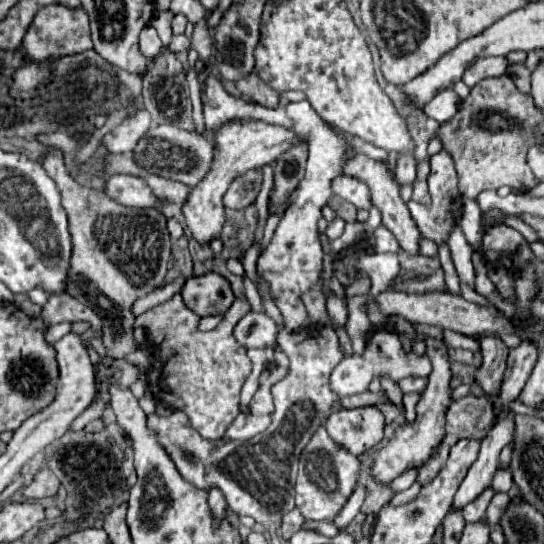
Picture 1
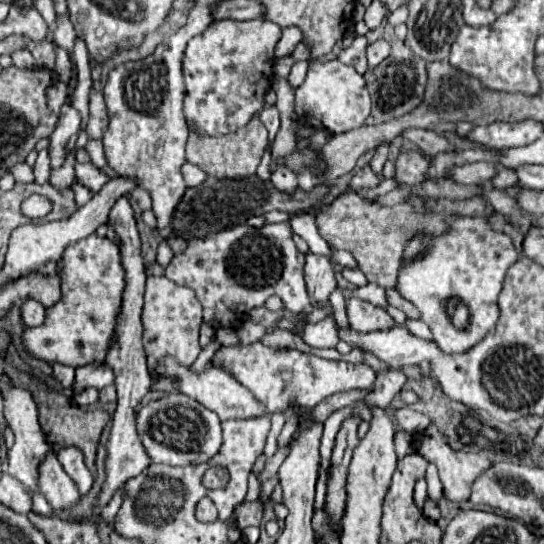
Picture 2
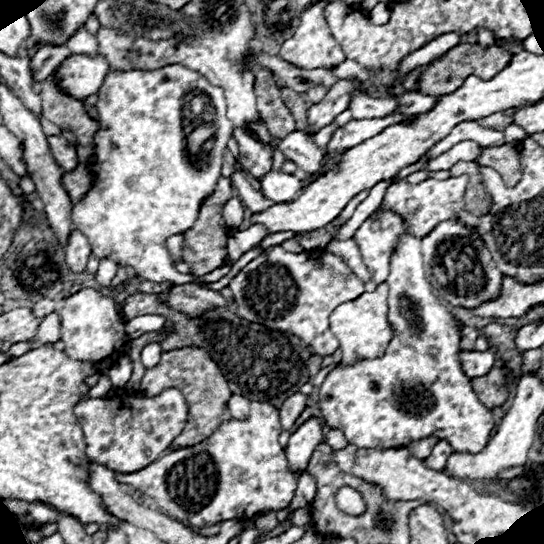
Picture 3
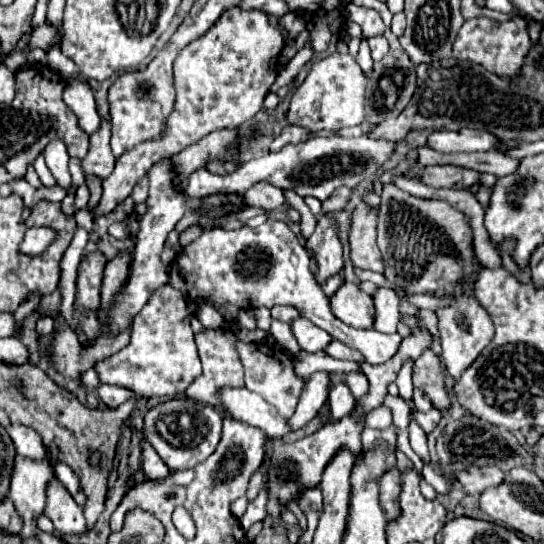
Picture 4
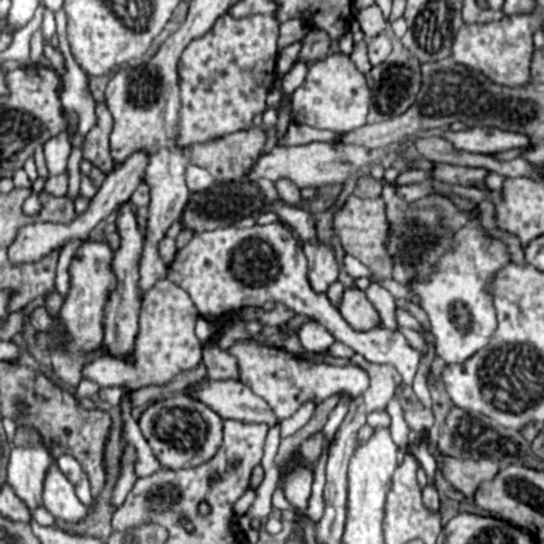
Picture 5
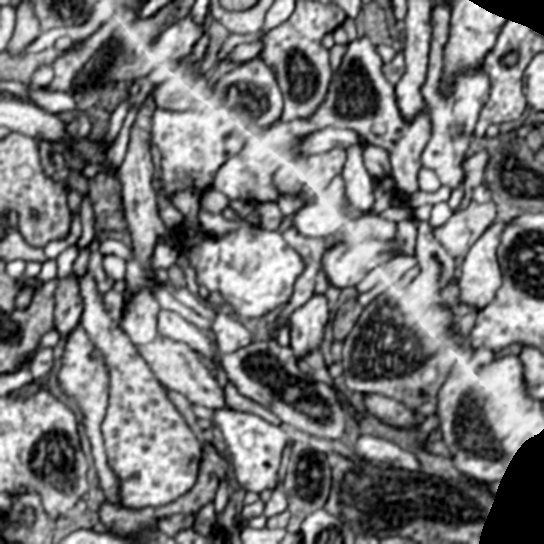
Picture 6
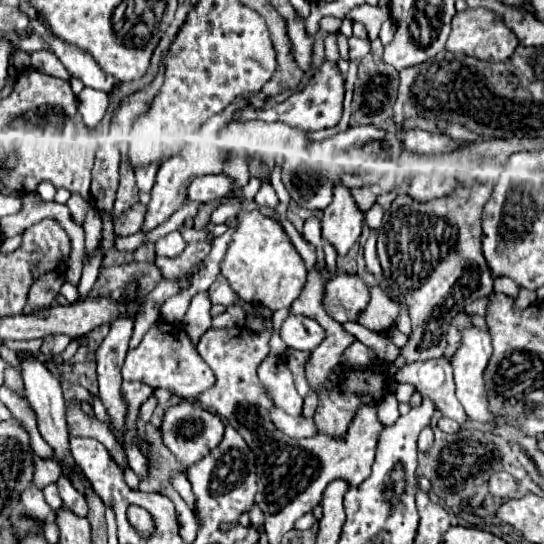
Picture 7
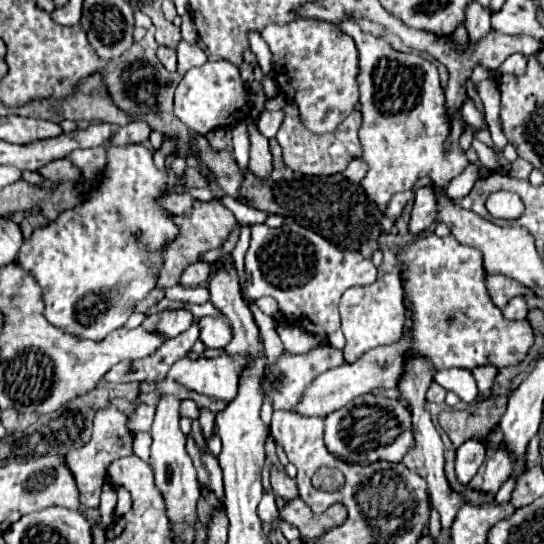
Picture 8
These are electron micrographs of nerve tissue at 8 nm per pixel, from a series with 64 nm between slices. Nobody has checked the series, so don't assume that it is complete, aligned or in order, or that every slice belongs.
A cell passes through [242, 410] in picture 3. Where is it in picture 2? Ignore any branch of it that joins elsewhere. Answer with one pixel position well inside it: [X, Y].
[194, 177]

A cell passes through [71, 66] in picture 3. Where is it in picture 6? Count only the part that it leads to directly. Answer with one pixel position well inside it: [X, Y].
[540, 382]

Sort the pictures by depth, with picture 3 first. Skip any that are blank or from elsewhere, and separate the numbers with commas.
3, 8, 2, 5, 4, 6, 7, 1

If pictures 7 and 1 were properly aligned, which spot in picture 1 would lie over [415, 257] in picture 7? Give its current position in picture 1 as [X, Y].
[134, 256]

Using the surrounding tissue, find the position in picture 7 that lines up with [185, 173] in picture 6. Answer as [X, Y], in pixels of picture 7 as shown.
[168, 332]

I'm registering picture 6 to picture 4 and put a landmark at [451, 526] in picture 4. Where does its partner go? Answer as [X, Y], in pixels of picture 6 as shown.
[533, 102]

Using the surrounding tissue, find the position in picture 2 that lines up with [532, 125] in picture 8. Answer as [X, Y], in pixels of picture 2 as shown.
[11, 125]

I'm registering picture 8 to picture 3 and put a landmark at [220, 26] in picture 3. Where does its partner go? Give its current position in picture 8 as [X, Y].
[40, 372]

